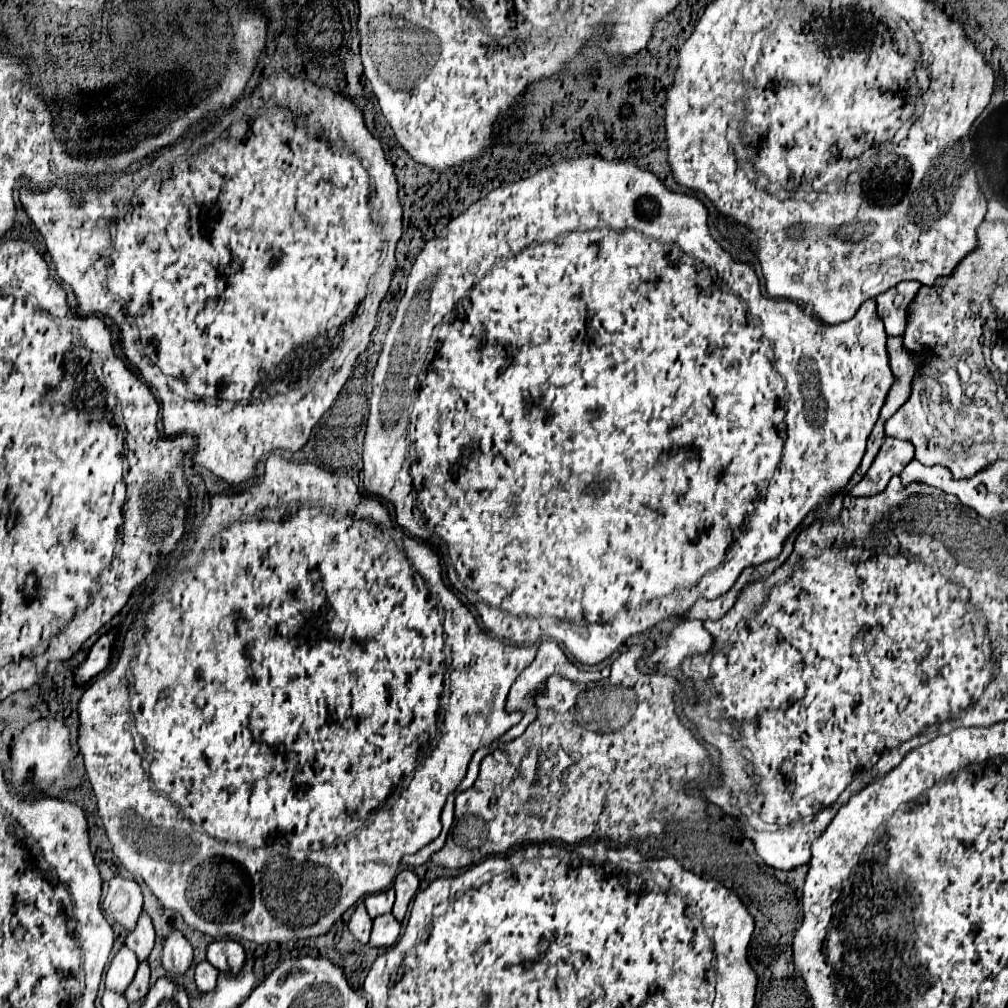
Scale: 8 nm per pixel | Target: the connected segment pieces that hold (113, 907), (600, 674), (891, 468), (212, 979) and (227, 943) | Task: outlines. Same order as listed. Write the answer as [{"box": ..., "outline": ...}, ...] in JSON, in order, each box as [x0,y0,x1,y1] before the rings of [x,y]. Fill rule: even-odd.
[{"box":[102,875,142,929],"outline":[[[118,875],[112,877],[102,907],[106,917],[124,925],[126,929],[132,929],[142,909],[142,891],[138,883],[134,879],[124,879]]]},{"box":[496,641,610,745],"outline":[[[544,641],[544,643],[538,647],[538,653],[536,653],[534,661],[522,671],[522,675],[520,675],[518,681],[512,685],[510,695],[508,695],[508,709],[510,709],[510,711],[516,711],[516,709],[524,711],[524,719],[522,719],[518,725],[514,725],[510,731],[506,731],[506,733],[500,737],[500,741],[496,741],[496,745],[520,737],[520,735],[524,733],[524,729],[536,719],[536,703],[534,703],[534,697],[542,691],[544,681],[546,681],[552,673],[558,673],[558,675],[562,675],[562,677],[568,677],[568,679],[574,679],[574,681],[580,681],[580,683],[590,683],[590,681],[606,679],[606,677],[610,675],[610,667],[602,667],[602,669],[580,669],[580,667],[576,667],[576,665],[566,657],[566,653],[560,649],[558,643],[554,643],[554,641]]]},{"box":[850,437,914,497],"outline":[[[886,437],[884,445],[880,449],[880,455],[872,463],[870,471],[864,475],[864,479],[850,489],[852,497],[868,497],[880,493],[890,477],[900,475],[900,471],[914,459],[914,449],[908,445],[908,441],[900,441],[894,437]]]},{"box":[194,961,218,993],"outline":[[[208,961],[198,963],[194,969],[194,979],[196,979],[196,985],[202,993],[212,991],[216,987],[216,977],[218,977],[218,971],[212,969],[212,965],[208,965]]]},{"box":[206,939,244,973],"outline":[[[222,939],[206,947],[206,959],[222,973],[238,973],[244,965],[244,947],[238,941]]]}]

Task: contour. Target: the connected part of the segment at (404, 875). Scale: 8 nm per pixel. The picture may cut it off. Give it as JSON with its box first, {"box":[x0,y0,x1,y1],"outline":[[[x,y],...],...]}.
{"box":[392,871,418,921],"outline":[[[400,871],[396,881],[394,881],[394,889],[396,889],[396,903],[394,903],[394,909],[392,909],[392,915],[402,921],[406,911],[408,911],[408,905],[412,901],[412,897],[416,895],[418,891],[418,877],[412,873],[412,871]]]}

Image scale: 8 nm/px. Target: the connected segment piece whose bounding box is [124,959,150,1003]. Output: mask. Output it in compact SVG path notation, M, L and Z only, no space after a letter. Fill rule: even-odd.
M146 959L146 961L140 961L138 973L134 975L132 983L124 991L128 1003L140 1003L144 999L144 995L148 993L148 987L150 987L148 983L150 983L150 967L148 967L148 959Z

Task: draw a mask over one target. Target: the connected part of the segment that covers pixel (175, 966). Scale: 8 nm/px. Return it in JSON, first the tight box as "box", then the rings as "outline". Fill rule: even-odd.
{"box":[162,931,192,973],"outline":[[[170,931],[162,943],[162,965],[168,973],[186,973],[192,965],[192,945],[178,931]]]}

